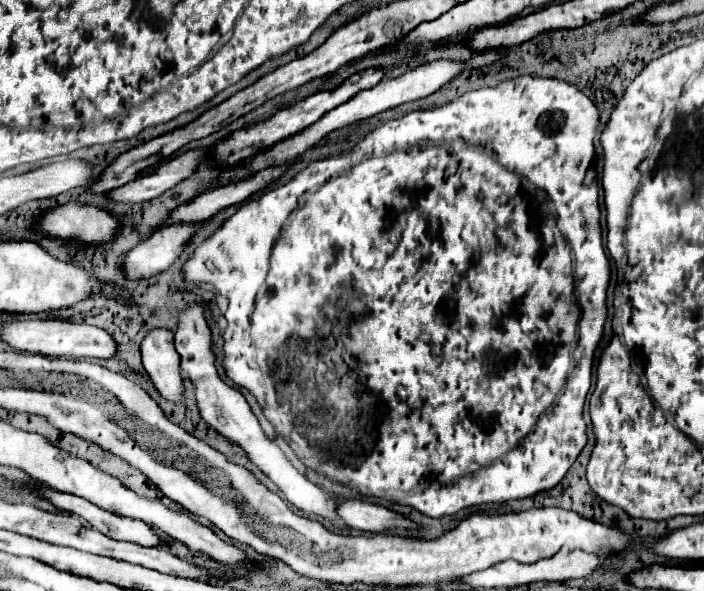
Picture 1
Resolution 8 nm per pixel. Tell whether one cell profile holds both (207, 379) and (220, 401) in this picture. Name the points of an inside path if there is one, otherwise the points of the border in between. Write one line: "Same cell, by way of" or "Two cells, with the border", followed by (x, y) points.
Same cell, by way of (221, 396)

